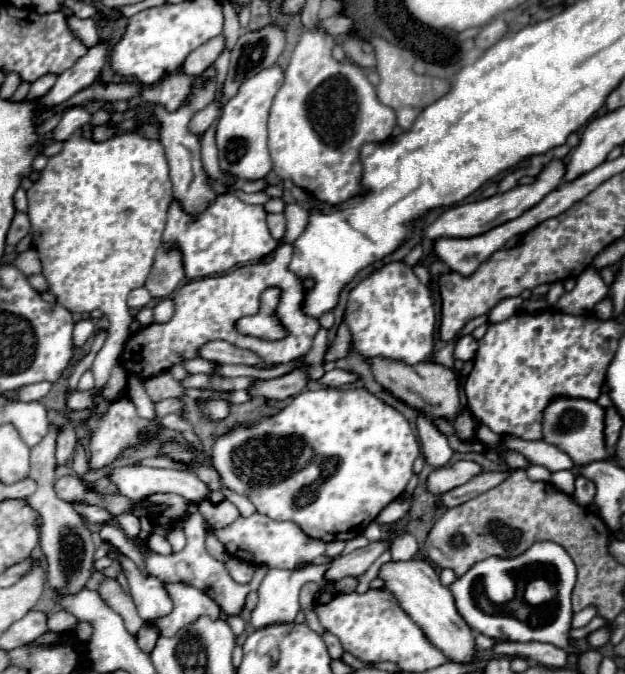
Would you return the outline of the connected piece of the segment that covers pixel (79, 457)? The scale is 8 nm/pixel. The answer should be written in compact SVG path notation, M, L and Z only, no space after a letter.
M78 439L76 443L76 451L74 451L74 459L72 459L72 467L78 475L86 473L86 463L88 463L88 455L86 455L86 447L82 445L82 439Z

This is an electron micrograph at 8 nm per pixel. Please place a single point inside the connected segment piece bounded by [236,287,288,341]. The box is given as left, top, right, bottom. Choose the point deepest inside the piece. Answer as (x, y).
(265, 324)

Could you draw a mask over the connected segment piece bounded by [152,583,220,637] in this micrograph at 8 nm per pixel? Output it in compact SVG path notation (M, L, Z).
M166 583L164 589L172 599L174 609L172 613L152 621L152 627L158 631L158 635L174 637L182 627L194 623L200 615L220 619L220 607L204 591L184 583Z

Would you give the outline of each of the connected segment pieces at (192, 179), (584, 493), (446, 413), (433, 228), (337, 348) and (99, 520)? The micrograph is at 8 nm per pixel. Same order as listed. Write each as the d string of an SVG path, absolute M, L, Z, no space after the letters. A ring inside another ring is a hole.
M208 69L202 75L210 77L212 81L206 87L194 87L190 101L184 107L180 107L180 111L168 113L162 107L154 109L154 115L160 119L160 141L162 141L164 151L166 151L166 159L168 159L168 167L170 167L170 179L174 185L174 197L180 199L184 209L192 211L192 213L202 211L216 197L216 191L206 183L206 173L204 173L204 167L200 161L200 139L188 131L188 123L190 123L192 115L196 111L204 109L206 105L210 105L214 101L214 95L216 95L216 81L214 81L216 71Z
M580 477L576 479L576 491L574 491L574 499L578 505L582 507L588 507L594 503L594 495L596 495L596 485L594 481L586 479L586 477Z
M380 359L380 363L370 363L370 369L376 375L376 381L392 391L394 397L402 399L410 407L418 409L420 413L426 413L434 419L446 419L454 421L458 411L460 411L460 393L458 393L458 383L454 371L442 367L442 365L432 365L432 363L418 363L418 365L404 365L396 361L386 361Z
M554 159L550 161L544 171L538 175L536 183L532 185L520 185L508 193L498 193L490 199L484 199L484 201L476 201L476 203L464 203L464 205L456 205L456 207L450 207L446 209L430 227L426 227L426 237L450 237L450 239L468 239L468 237L476 237L476 235L482 235L506 221L512 221L516 217L520 217L524 211L532 209L534 205L538 205L550 191L554 191L560 181L562 181L562 175L564 175L564 163L560 159Z
M342 323L340 329L338 329L338 335L336 335L336 339L334 339L334 345L332 345L332 347L328 349L328 353L326 353L326 361L336 361L336 359L344 357L344 355L350 351L350 347L352 347L352 339L350 339L350 335L348 335L346 323Z
M74 503L76 511L80 511L80 515L84 515L90 523L96 523L96 525L102 525L106 523L108 519L112 519L112 515L104 509L98 509L98 507L92 507L92 505L84 505L84 503Z

